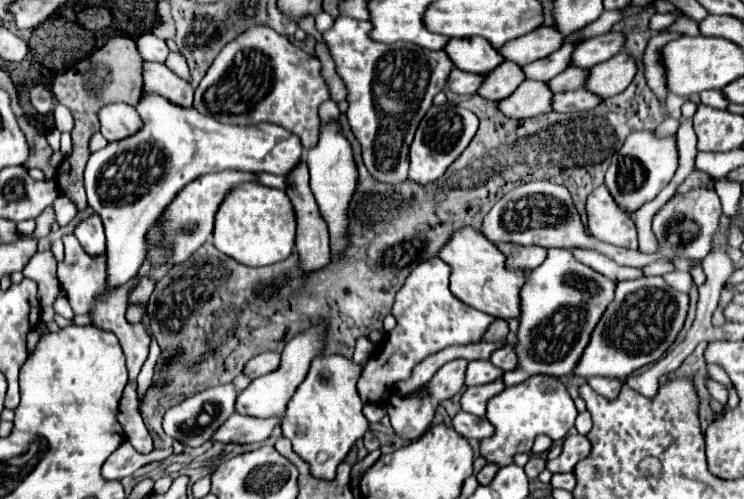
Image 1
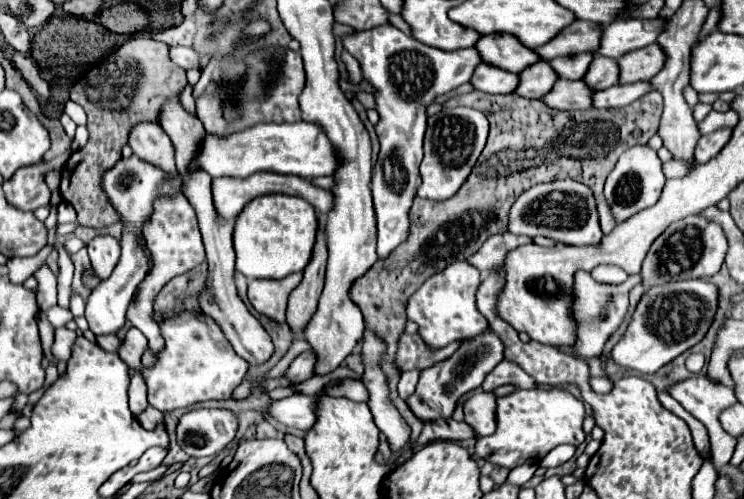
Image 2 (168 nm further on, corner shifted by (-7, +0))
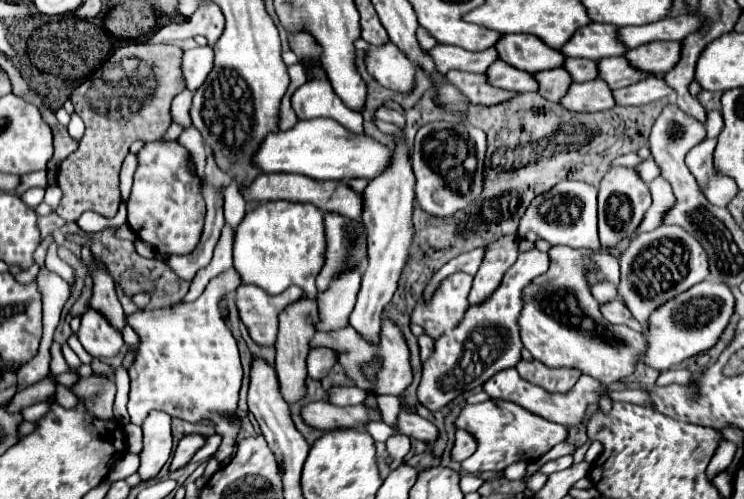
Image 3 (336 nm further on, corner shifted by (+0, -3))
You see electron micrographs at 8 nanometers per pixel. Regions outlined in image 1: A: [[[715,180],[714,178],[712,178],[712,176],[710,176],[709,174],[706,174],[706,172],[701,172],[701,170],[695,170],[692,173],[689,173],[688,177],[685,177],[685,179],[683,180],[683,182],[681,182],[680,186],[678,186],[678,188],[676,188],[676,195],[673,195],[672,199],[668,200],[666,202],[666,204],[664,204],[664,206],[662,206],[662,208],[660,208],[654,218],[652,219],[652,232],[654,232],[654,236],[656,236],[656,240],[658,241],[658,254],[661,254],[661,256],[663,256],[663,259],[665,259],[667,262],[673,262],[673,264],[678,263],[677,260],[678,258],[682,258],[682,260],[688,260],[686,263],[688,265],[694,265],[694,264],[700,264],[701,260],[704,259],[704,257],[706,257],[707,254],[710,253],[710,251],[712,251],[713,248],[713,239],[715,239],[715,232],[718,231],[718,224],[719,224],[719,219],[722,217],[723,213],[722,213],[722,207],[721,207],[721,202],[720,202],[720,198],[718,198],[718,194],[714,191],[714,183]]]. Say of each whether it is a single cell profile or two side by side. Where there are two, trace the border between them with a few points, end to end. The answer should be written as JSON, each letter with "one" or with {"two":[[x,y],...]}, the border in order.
{"A":{"two":[[713,190],[697,187],[676,195]]}}

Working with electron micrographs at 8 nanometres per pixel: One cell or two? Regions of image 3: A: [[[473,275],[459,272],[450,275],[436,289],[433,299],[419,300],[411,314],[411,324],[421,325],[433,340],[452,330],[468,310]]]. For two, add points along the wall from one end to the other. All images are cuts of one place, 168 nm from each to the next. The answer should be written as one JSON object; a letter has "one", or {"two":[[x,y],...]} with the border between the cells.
{"A":"one"}

